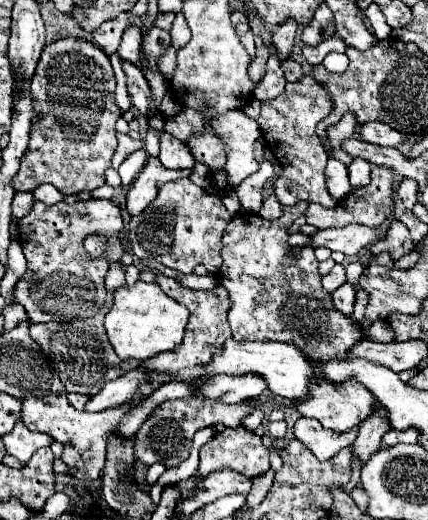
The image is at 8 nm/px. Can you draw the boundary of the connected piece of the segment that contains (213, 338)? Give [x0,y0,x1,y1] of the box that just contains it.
[144,274,232,372]

